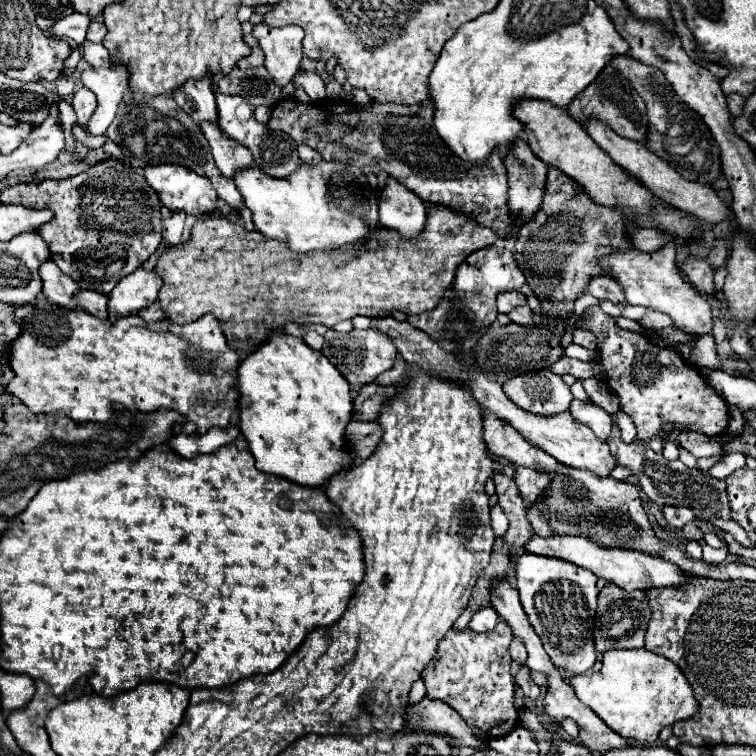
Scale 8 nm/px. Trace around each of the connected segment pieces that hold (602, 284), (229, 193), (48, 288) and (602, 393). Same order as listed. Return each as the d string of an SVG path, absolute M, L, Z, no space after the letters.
M594 276L586 286L586 294L596 296L598 300L610 300L614 304L618 304L618 302L626 304L624 294L620 292L620 286L608 276Z
M218 184L216 192L232 210L240 210L244 206L242 196L240 196L240 192L238 192L238 188L234 184Z
M52 258L44 260L44 264L40 266L40 278L42 278L42 294L46 296L48 302L68 310L76 306L76 302L72 302L72 294L78 290L78 286L54 264Z
M596 376L584 380L584 388L586 388L586 394L590 396L590 400L598 406L602 406L608 414L616 414L620 410L620 402L618 402L618 396L608 388L608 384Z

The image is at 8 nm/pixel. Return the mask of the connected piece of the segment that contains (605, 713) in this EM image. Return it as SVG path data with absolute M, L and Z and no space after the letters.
M646 648L640 650L610 650L604 654L598 672L586 672L570 678L580 702L592 708L614 732L640 744L652 744L664 726L678 720L688 720L698 714L700 704L678 666L672 660L658 656Z

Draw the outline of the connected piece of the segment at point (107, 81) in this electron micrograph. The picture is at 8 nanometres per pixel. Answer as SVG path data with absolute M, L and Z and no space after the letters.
M86 68L81 74L81 81L96 94L98 101L96 112L86 124L86 132L92 136L102 136L114 120L122 94L128 90L128 72L110 68Z

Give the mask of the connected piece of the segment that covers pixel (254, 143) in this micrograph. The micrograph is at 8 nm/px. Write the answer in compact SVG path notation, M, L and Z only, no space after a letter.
M216 92L216 102L218 102L218 110L220 110L220 130L224 130L224 136L244 144L252 156L254 156L254 164L260 166L268 176L274 178L286 178L290 176L294 170L300 168L300 158L298 158L298 144L296 140L292 140L288 134L284 132L276 132L270 130L266 124L260 124L254 120L254 106L250 106L248 102L244 102L244 98L236 98L236 96L224 96L220 92Z

